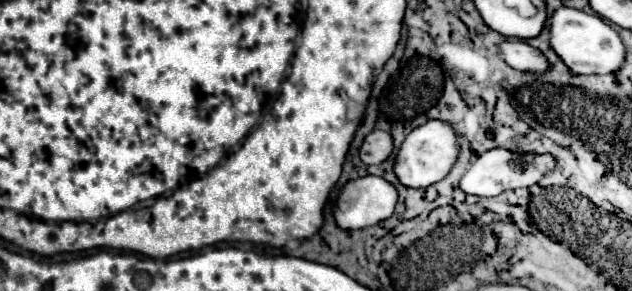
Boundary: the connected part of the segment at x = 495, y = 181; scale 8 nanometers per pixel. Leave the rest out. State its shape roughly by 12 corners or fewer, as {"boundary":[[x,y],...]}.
{"boundary":[[508,149],[480,155],[460,179],[468,195],[494,197],[538,183],[552,155]]}

